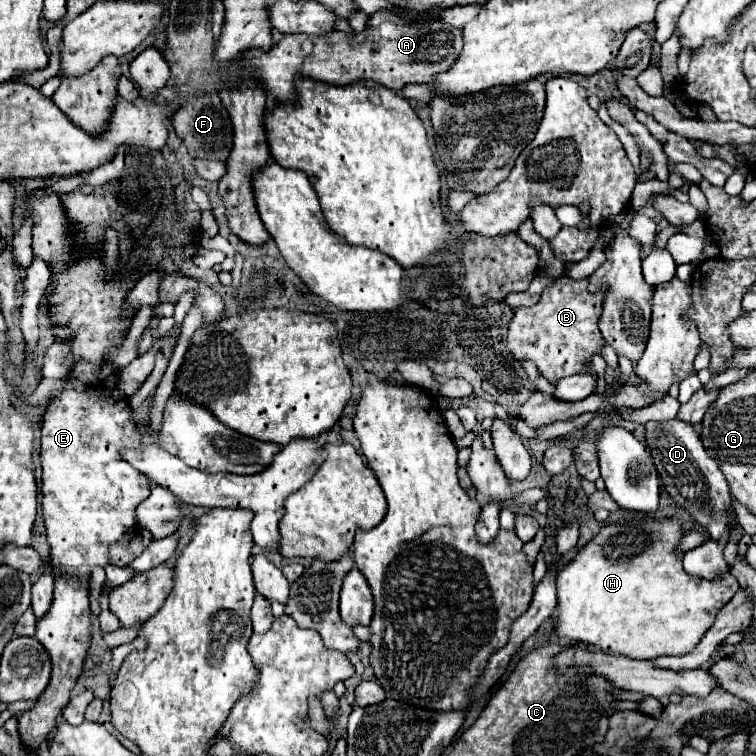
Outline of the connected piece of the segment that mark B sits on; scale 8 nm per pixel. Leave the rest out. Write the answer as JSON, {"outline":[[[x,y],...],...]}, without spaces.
{"outline":[[[560,277],[552,287],[544,289],[534,307],[518,307],[514,311],[514,319],[508,327],[508,349],[518,361],[532,359],[540,373],[552,383],[574,373],[592,373],[586,365],[594,353],[600,353],[604,343],[598,329],[602,299],[604,291],[596,295],[588,293],[588,279],[574,281]]]}

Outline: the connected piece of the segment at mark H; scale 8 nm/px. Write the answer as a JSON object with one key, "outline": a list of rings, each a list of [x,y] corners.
{"outline":[[[628,511],[628,519],[604,525],[602,531],[558,573],[556,635],[566,641],[600,647],[606,653],[620,653],[630,659],[656,659],[662,655],[690,653],[740,585],[730,573],[712,581],[688,575],[682,567],[682,555],[676,555],[682,535],[684,529],[678,519],[656,519],[648,513],[634,511]]]}

